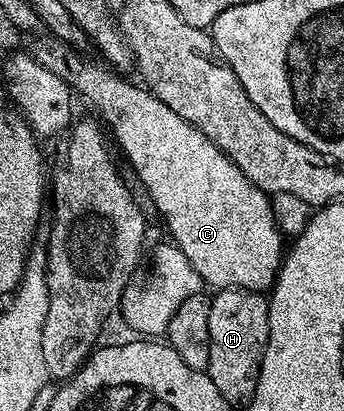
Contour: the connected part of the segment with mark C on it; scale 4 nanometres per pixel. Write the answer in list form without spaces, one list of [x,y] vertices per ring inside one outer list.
[[[46,42],[36,49],[34,62],[64,79],[72,92],[84,95],[103,114],[102,122],[111,129],[113,139],[115,134],[114,142],[117,147],[119,142],[148,195],[163,214],[174,246],[189,257],[189,265],[197,269],[204,284],[211,289],[240,287],[246,291],[270,292],[283,263],[285,236],[273,217],[267,192],[253,185],[205,133],[177,117],[146,86],[122,79],[119,76],[122,74],[108,69],[102,62],[86,59],[86,54],[71,50],[65,43]]]

